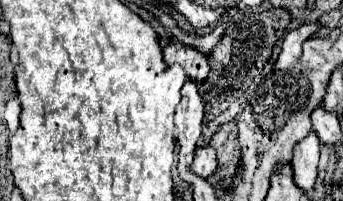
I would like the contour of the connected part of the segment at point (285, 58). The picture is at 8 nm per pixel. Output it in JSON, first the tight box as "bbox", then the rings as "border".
{"bbox":[275,22,321,70],"border":[[[315,22],[315,24],[305,24],[297,30],[291,30],[283,42],[283,50],[277,58],[277,64],[275,64],[275,70],[283,70],[283,68],[291,68],[291,64],[295,64],[295,60],[301,56],[301,44],[315,36],[317,30],[319,30],[321,22]]]}

